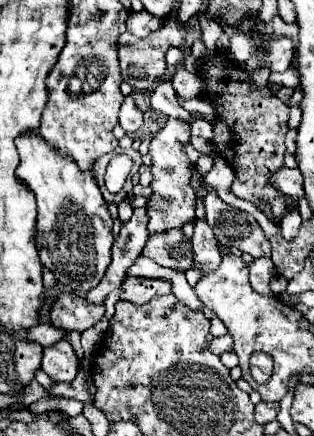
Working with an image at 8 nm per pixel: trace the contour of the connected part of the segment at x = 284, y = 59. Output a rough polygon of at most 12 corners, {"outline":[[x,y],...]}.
{"outline":[[282,38],[268,46],[268,54],[246,60],[248,70],[266,66],[284,72],[292,64],[294,42]]}

